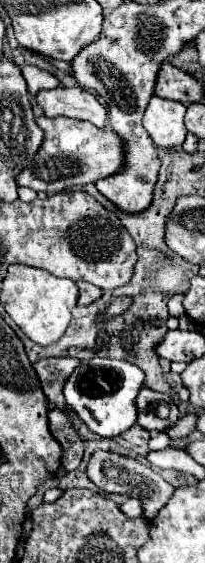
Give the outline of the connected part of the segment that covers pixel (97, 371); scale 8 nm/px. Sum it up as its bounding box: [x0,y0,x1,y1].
[63,357,145,437]

